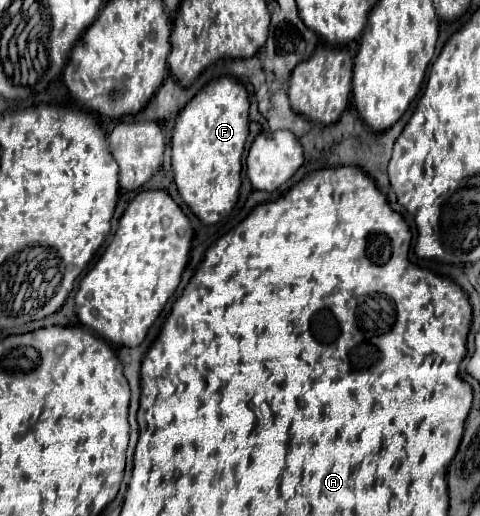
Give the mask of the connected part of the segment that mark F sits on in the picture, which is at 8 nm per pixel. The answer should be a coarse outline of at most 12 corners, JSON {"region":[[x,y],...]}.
{"region":[[208,81],[178,113],[172,171],[206,225],[238,201],[250,99]]}

